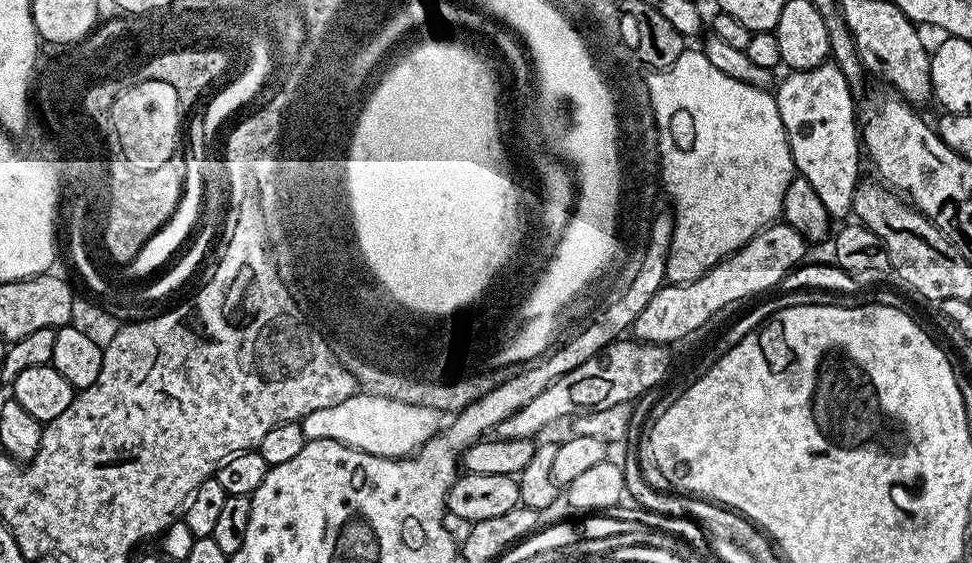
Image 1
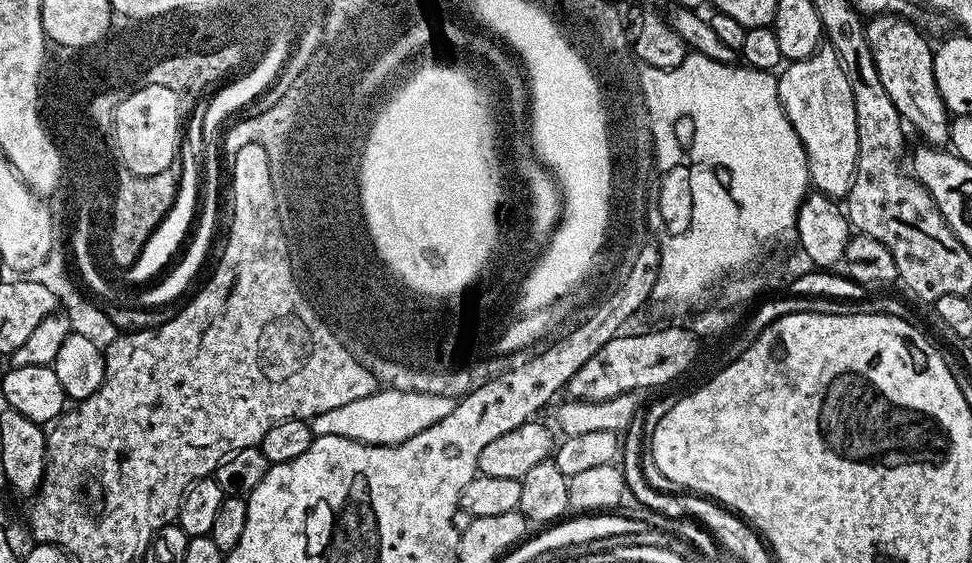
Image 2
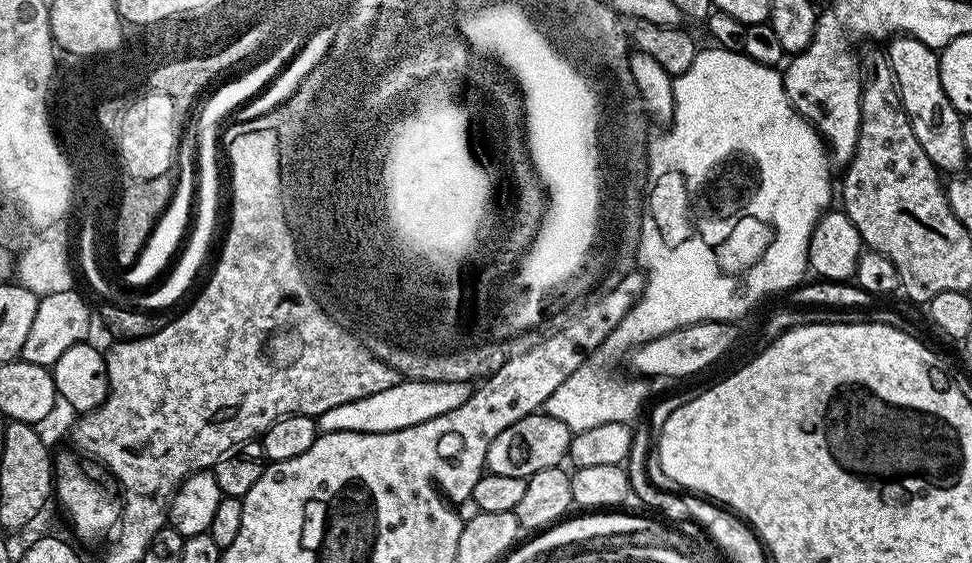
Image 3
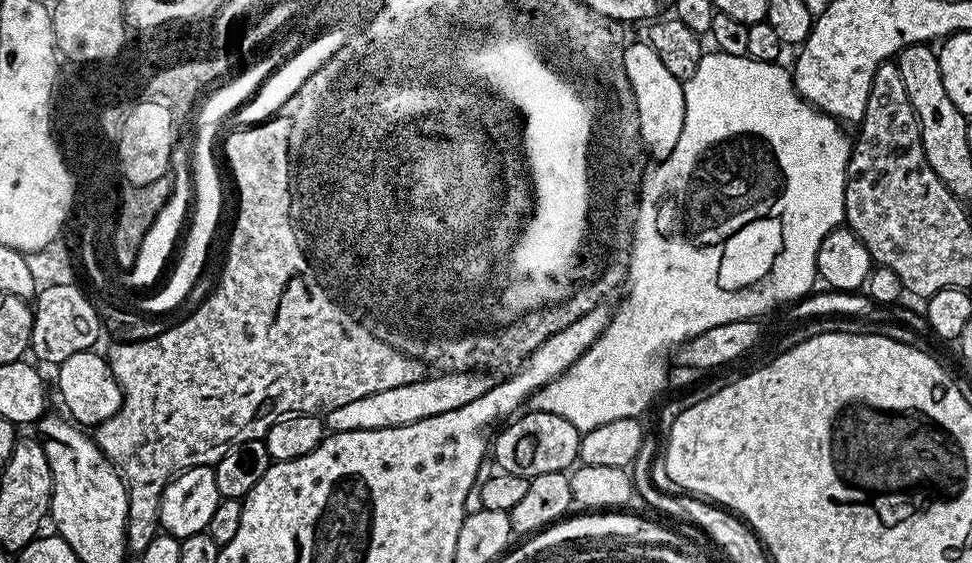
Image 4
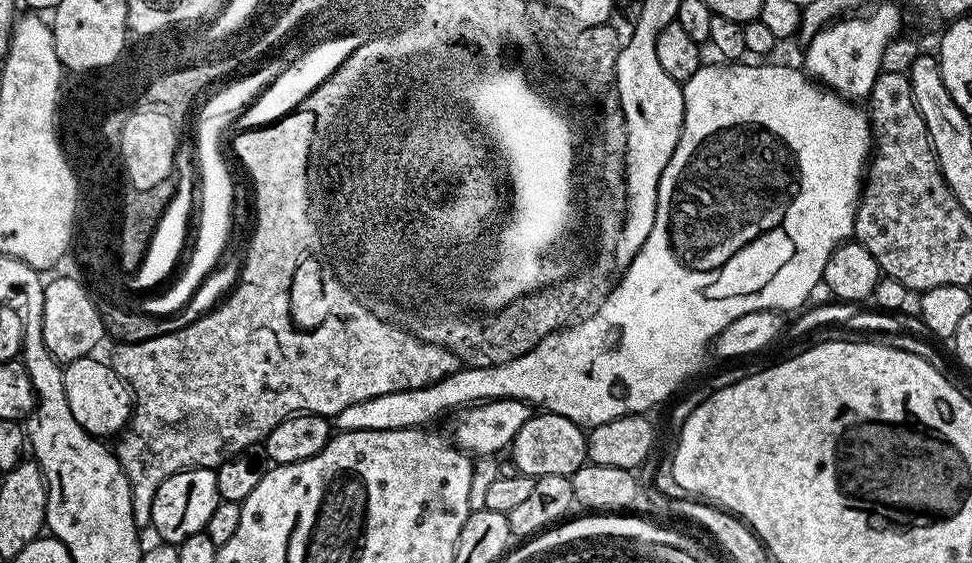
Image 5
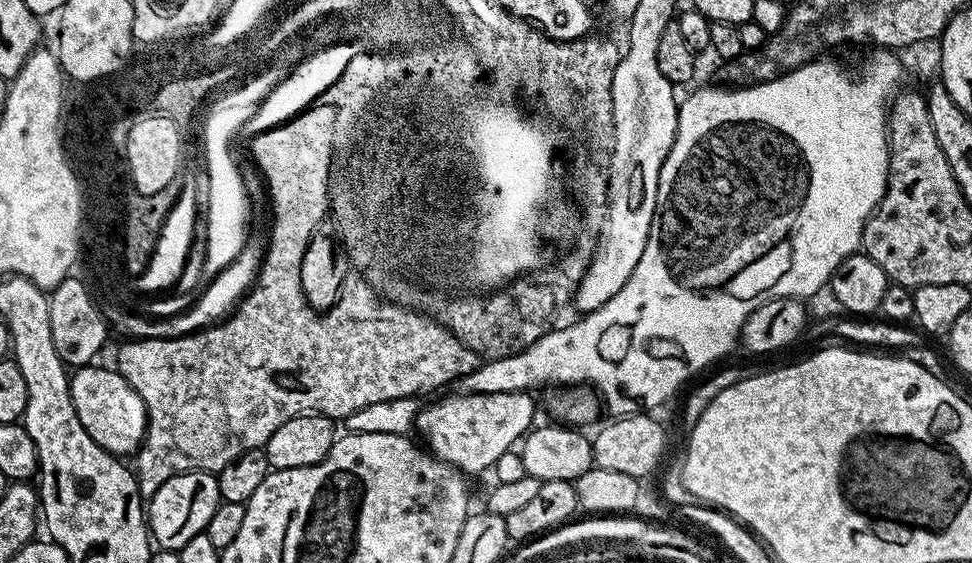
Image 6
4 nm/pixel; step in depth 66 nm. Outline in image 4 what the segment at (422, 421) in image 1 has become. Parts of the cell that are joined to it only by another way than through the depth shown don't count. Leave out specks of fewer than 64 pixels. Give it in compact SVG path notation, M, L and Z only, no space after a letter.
M444 370L439 374L432 374L436 376L429 375L410 386L394 386L394 390L382 390L382 394L374 394L370 398L358 398L358 402L349 402L347 406L338 406L338 410L327 413L326 424L332 432L349 432L367 428L393 428L410 422L418 422L422 418L434 418L434 414L446 414L446 410L458 410L458 406L466 406L469 402L474 402L474 398L482 398L482 394L486 394L486 390L490 390L494 383L493 377L490 378L487 374L489 373L484 370L475 372Z

